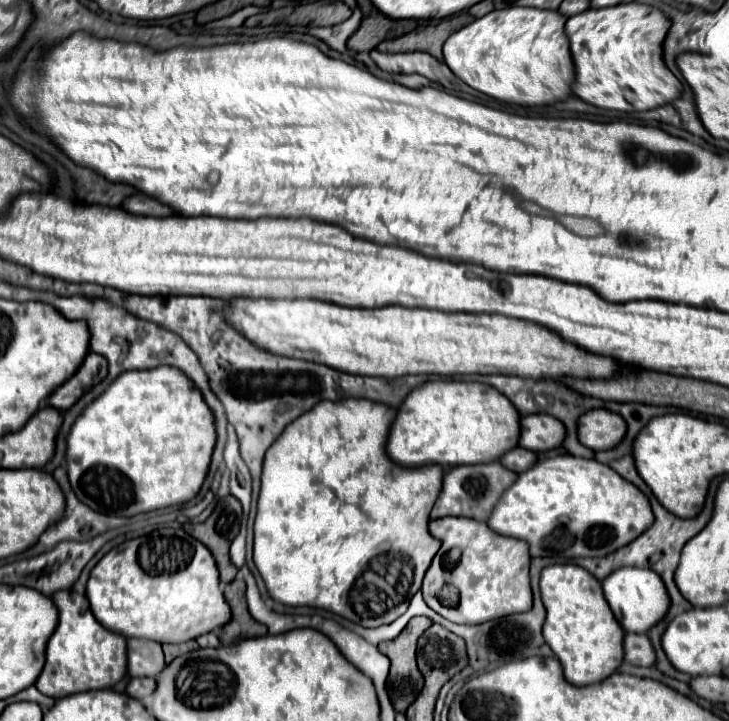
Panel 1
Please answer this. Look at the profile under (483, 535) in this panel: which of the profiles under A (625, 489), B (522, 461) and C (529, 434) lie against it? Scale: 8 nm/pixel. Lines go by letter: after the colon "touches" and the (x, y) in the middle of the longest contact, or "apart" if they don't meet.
A: touches (511, 536)
B: apart
C: apart

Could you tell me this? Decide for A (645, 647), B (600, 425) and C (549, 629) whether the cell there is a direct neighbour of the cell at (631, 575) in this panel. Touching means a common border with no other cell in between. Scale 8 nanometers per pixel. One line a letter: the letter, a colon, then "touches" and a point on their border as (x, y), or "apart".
A: touches (636, 632)
B: apart
C: touches (611, 608)

